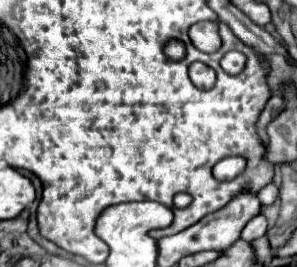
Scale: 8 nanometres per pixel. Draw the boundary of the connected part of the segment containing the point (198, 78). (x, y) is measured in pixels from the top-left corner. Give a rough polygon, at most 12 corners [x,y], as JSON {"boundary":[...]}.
{"boundary":[[201,62],[189,67],[196,87],[206,90],[216,82],[215,71]]}

